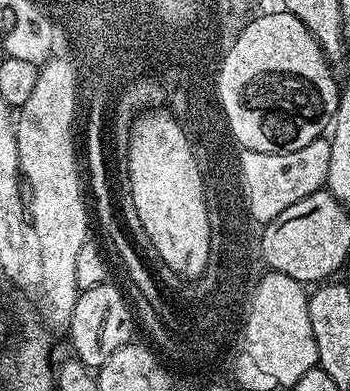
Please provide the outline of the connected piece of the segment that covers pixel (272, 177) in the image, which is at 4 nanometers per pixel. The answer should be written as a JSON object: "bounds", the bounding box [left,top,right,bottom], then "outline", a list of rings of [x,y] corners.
{"bounds":[243,136,331,223],"outline":[[[326,136],[313,139],[313,143],[300,147],[298,151],[265,153],[245,149],[243,165],[247,183],[244,195],[248,199],[248,211],[253,221],[266,223],[277,219],[285,207],[293,207],[293,203],[301,203],[301,199],[322,190],[327,183],[330,158],[331,143]]]}

